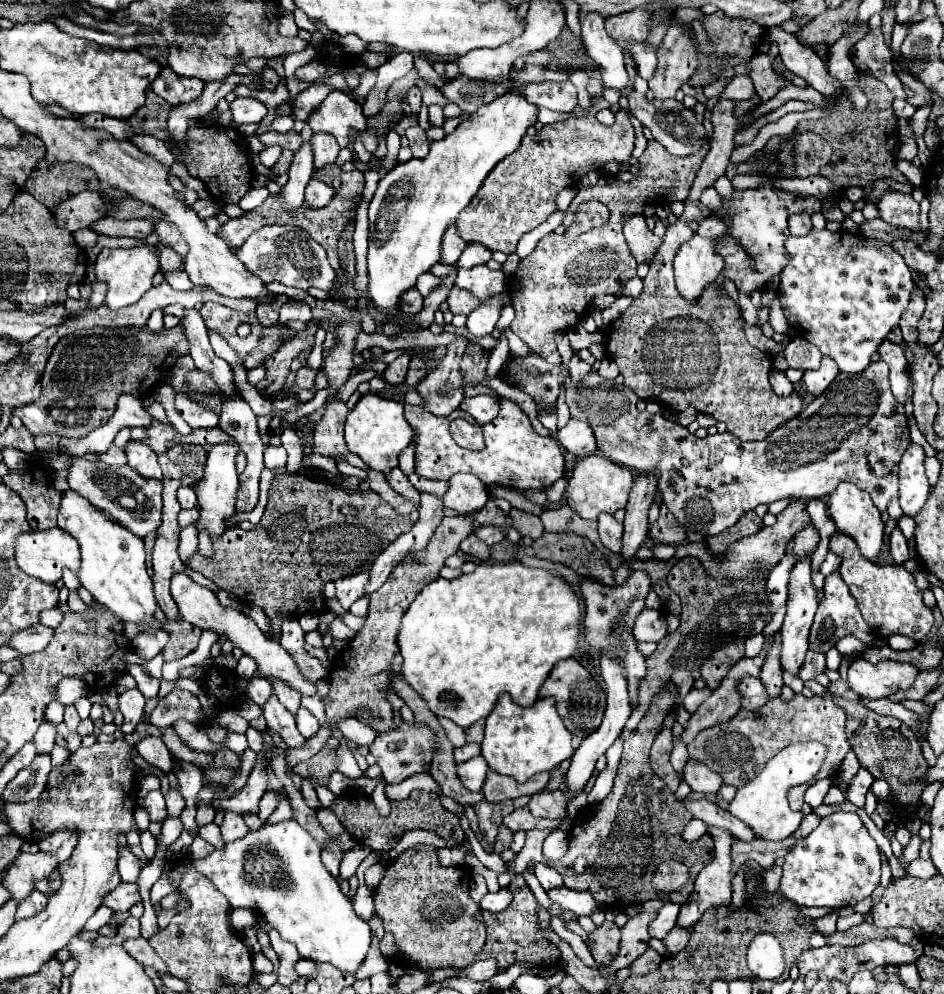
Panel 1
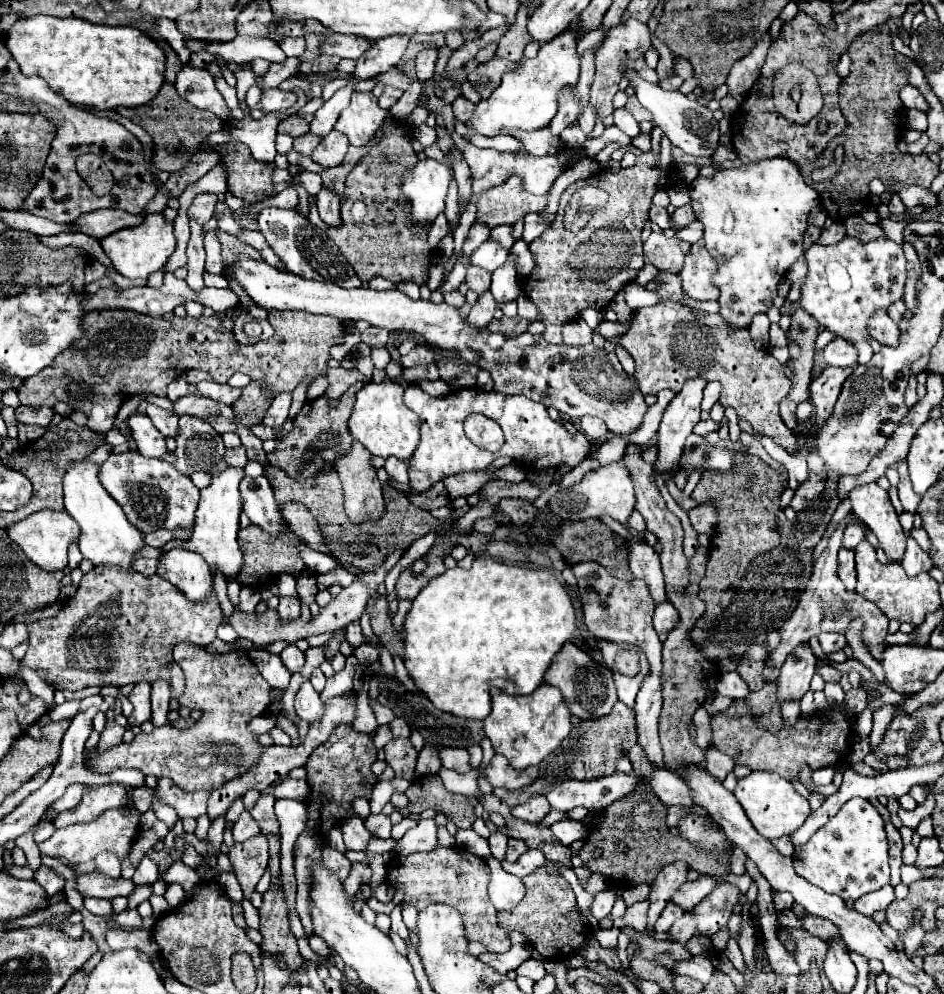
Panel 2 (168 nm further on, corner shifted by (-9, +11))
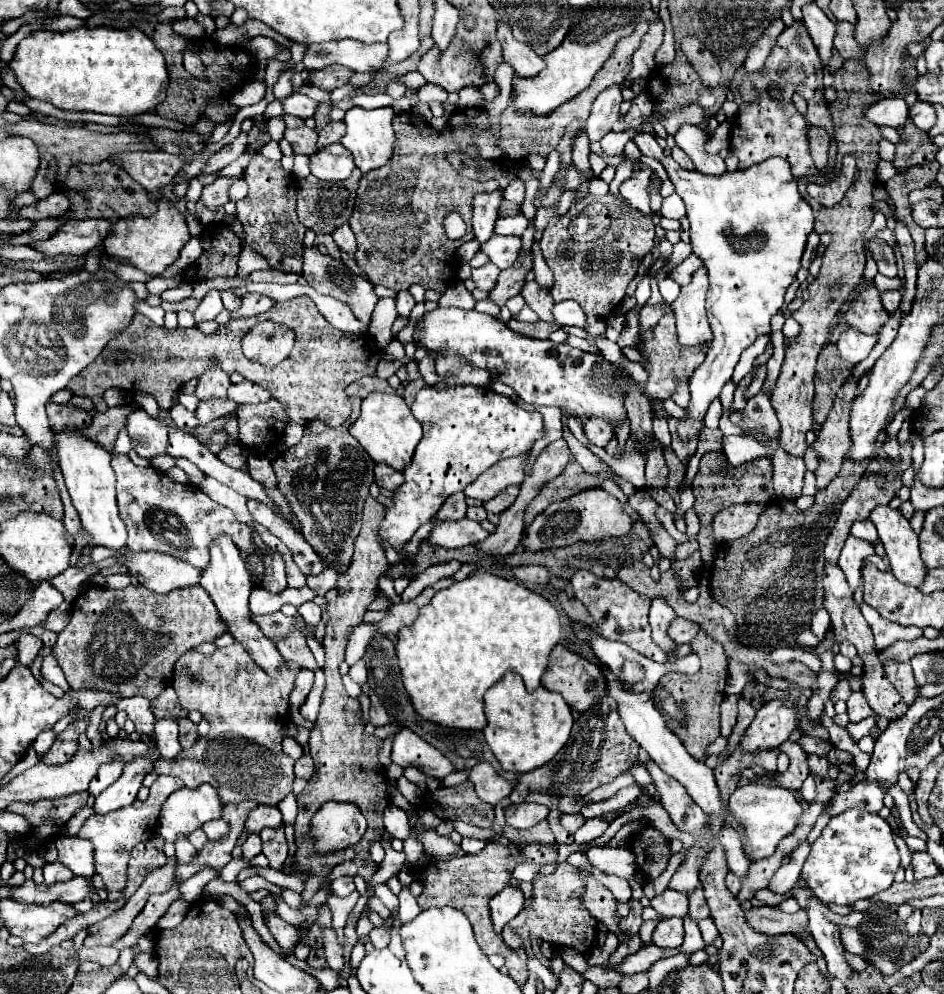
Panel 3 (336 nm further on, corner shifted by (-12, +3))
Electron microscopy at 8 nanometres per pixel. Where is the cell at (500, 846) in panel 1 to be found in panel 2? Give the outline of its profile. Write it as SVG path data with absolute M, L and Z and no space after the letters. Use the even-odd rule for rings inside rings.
M508 838L507 855L505 855L505 859L511 861L511 863L515 863L515 861L525 853L525 851L527 851L525 841L521 841L521 839Z

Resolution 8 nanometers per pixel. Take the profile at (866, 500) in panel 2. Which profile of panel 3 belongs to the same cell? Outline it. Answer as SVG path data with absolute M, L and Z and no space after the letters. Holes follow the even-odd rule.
M888 505L874 509L870 519L884 543L894 577L900 583L918 587L924 581L928 567L920 557L918 535L912 531L910 521L898 509L890 509Z

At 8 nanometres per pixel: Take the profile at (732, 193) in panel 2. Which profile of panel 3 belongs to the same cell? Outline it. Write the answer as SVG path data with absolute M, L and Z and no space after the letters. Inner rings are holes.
M650 133L636 135L634 143L640 147L642 155L652 157L664 165L670 181L676 187L676 193L682 197L690 221L692 251L702 259L710 279L706 311L708 311L708 321L714 339L708 345L704 363L690 377L692 399L688 405L688 417L680 421L678 427L678 435L682 439L690 439L692 435L700 433L700 429L704 427L706 409L720 395L724 383L732 377L734 365L738 363L742 351L748 349L760 335L770 333L770 317L778 313L780 307L784 305L786 289L792 285L800 269L806 237L814 229L814 215L812 215L812 207L798 193L798 183L790 173L790 165L782 157L770 157L766 163L758 163L746 171L734 171L716 177L716 175L702 175L700 171L682 169L670 155L664 155L664 149L656 143L654 135Z

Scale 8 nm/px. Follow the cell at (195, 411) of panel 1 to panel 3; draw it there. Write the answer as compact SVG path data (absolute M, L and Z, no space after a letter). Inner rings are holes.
M242 381L240 385L230 385L228 389L228 397L236 403L262 403L270 399L270 393L266 393L266 389L262 389L260 385L254 385L252 381Z

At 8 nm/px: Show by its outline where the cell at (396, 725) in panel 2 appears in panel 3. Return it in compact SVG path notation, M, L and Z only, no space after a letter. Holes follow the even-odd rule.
M402 729L392 741L392 763L400 767L420 767L424 775L442 779L454 771L452 763L432 745L416 737L410 729Z

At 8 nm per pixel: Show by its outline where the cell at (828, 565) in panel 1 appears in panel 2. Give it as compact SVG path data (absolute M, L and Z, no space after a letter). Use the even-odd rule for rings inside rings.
M851 523L845 527L845 535L843 535L843 547L845 549L855 549L863 539L865 539L865 533L863 533L861 523Z

